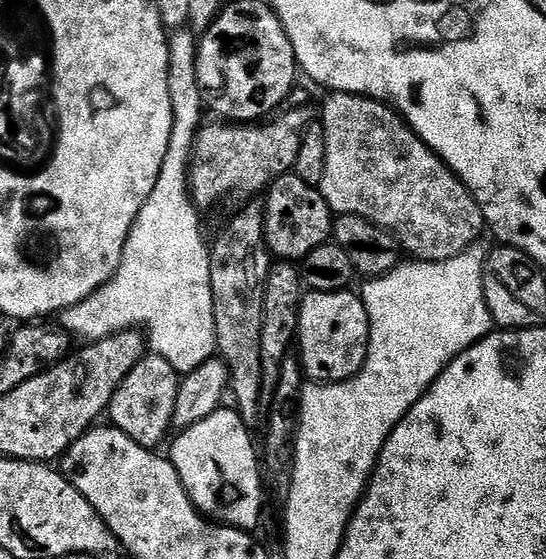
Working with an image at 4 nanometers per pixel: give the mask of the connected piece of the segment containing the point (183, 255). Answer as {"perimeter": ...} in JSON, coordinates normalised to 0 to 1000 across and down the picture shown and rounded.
{"perimeter":[[[333,48],[310,66],[310,161],[313,163],[313,177],[317,179],[317,233],[313,234],[313,249],[306,263],[306,277],[299,284],[299,299],[291,306],[291,320],[284,320],[284,335],[277,342],[277,349],[269,349],[269,363],[262,363],[262,370],[255,377],[255,385],[233,420],[233,435],[225,442],[225,456],[218,463],[218,478],[211,485],[207,497],[196,506],[189,506],[189,513],[181,513],[181,521],[174,521],[159,535],[147,538],[145,544],[132,546],[126,553],[119,555],[117,560],[110,562],[108,567],[110,587],[117,589],[121,596],[132,599],[136,605],[150,603],[150,612],[156,614],[196,606],[198,601],[211,601],[218,594],[253,590],[264,597],[271,623],[278,626],[278,630],[289,631],[299,642],[306,642],[306,649],[313,649],[313,657],[321,657],[321,664],[326,671],[357,664],[372,649],[392,644],[394,633],[397,631],[396,581],[394,564],[390,562],[386,513],[386,478],[383,476],[385,440],[379,436],[379,431],[375,438],[375,424],[368,419],[368,395],[361,390],[364,374],[363,369],[353,365],[353,354],[342,329],[342,290],[350,279],[350,261],[355,245],[361,242],[361,233],[370,229],[372,224],[372,215],[368,216],[372,182],[368,177],[368,157],[361,147],[361,82],[364,73],[359,64],[352,66],[342,54],[344,50]]]}

